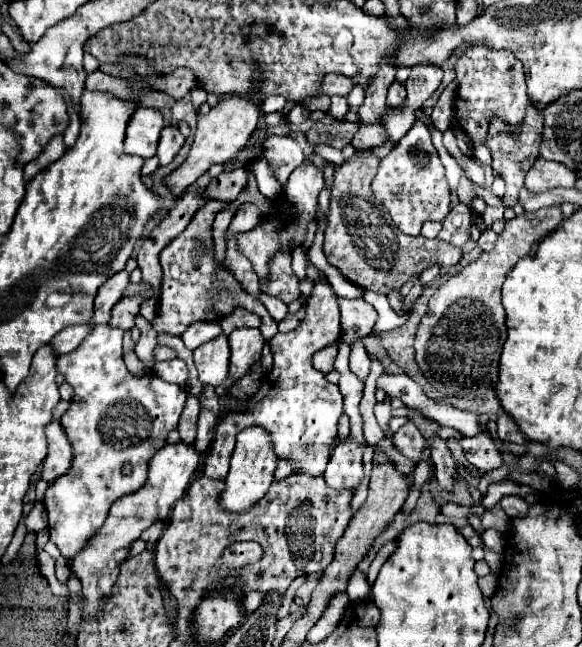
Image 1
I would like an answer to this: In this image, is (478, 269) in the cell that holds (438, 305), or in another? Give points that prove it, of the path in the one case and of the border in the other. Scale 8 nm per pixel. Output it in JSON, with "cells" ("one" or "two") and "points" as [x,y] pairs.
{"cells":"one","points":[[459,287]]}

